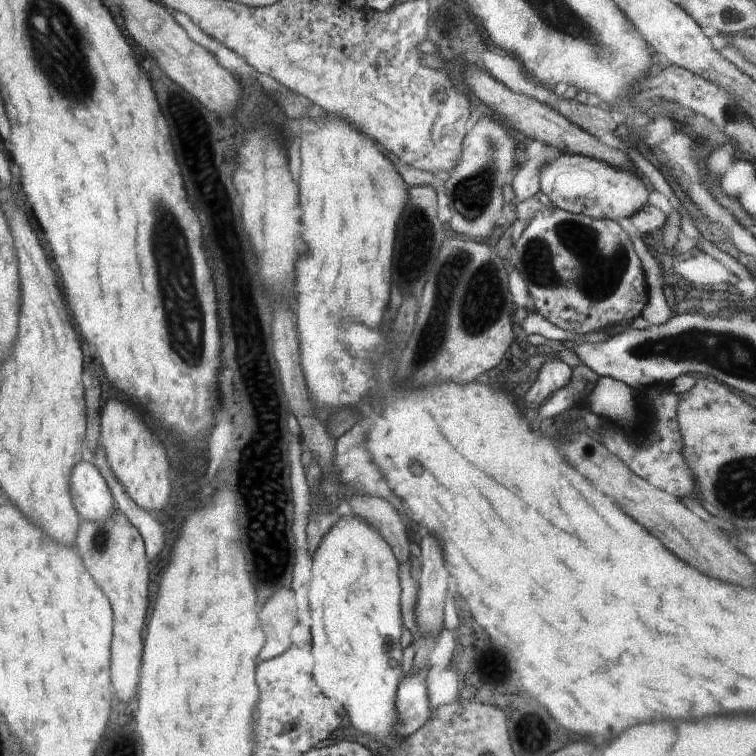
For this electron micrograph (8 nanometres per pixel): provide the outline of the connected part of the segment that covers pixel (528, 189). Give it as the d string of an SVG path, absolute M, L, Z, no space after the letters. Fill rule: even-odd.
M544 143L540 148L540 153L521 166L511 184L514 194L516 194L513 201L516 206L541 190L540 175L542 170L560 155L561 152L556 147Z

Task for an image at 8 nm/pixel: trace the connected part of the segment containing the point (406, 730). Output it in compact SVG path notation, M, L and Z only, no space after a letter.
M428 666L417 673L406 674L401 680L400 686L397 687L396 714L400 716L400 724L396 728L396 736L404 738L404 736L408 737L412 735L433 717L434 712L430 708L430 702L428 702L428 684L426 684L426 678L428 678Z

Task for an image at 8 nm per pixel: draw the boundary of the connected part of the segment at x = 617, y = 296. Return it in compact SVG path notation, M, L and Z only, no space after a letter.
M542 206L538 212L532 215L522 235L513 245L512 251L512 264L520 273L522 280L524 280L528 287L532 302L535 306L535 311L541 314L546 320L549 320L554 326L560 327L561 329L578 334L586 334L586 332L600 331L610 328L610 326L629 325L637 316L642 314L643 308L646 306L648 293L644 269L641 267L640 259L634 250L630 237L622 227L620 227L617 221L610 219L593 219L592 217L587 217L580 213L571 213L570 211L565 211L558 207L549 209L546 206Z

